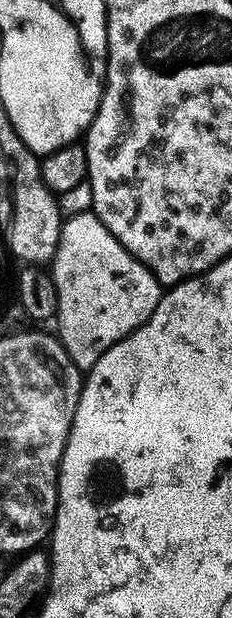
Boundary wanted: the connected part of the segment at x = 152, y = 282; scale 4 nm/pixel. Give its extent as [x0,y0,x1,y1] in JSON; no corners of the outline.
[49,211,161,371]

